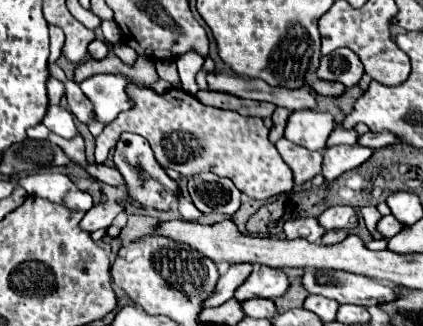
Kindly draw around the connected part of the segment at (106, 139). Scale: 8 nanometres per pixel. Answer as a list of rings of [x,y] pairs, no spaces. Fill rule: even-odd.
[[[130,88],[130,96],[134,100],[134,108],[118,114],[118,118],[106,124],[102,134],[96,138],[96,164],[104,164],[108,152],[116,146],[118,136],[126,130],[132,130],[150,142],[156,162],[162,168],[172,168],[178,174],[194,176],[200,172],[212,172],[216,176],[230,178],[240,192],[256,200],[268,200],[294,188],[292,170],[282,160],[276,146],[268,140],[268,128],[264,126],[262,118],[244,118],[232,110],[204,106],[194,96],[178,88],[172,88],[162,96],[150,88]],[[188,132],[200,150],[196,154],[192,144],[186,144],[184,156],[182,136],[188,136]]]

